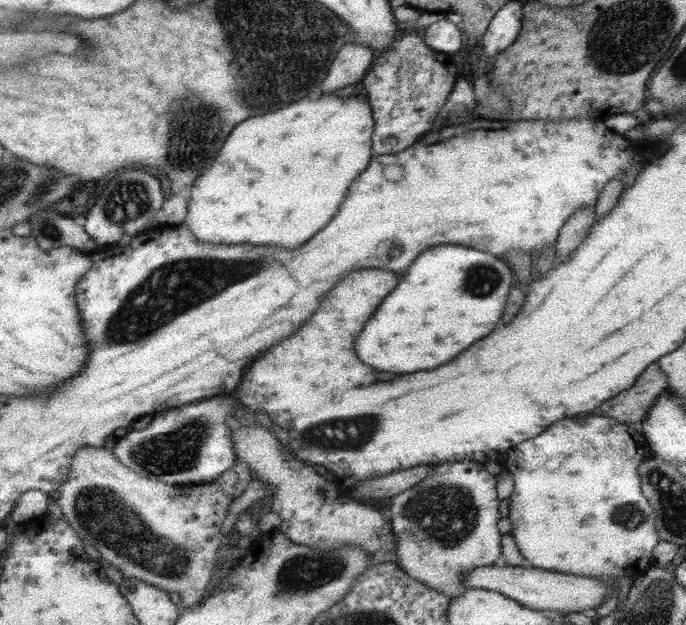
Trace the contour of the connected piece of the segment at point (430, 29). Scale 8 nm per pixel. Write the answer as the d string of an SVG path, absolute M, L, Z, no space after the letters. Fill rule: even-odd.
M441 19L427 26L422 41L431 50L447 53L450 56L464 48L464 37L459 28L447 19Z

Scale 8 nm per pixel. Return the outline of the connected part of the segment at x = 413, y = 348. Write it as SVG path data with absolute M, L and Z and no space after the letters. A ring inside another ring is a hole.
M435 246L423 250L415 262L409 266L407 274L401 278L399 286L383 300L379 310L373 318L365 324L365 332L359 334L355 342L357 358L383 372L399 372L411 374L417 370L431 370L455 358L473 342L487 336L487 332L495 330L497 320L501 318L505 298L511 286L512 271L503 262L499 262L495 255L485 254L471 248L461 246Z

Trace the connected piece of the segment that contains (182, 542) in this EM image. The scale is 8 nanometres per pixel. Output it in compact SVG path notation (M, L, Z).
M110 446L79 448L72 456L67 478L58 488L57 506L62 518L85 544L86 550L99 562L115 564L123 576L131 576L156 586L165 592L176 592L181 599L180 609L193 608L204 600L213 581L218 553L222 548L221 522L226 515L231 498L241 495L253 478L248 466L241 461L220 474L221 479L199 485L170 485L139 476L123 466L111 452Z

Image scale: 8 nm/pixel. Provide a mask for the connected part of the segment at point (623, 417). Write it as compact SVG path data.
M651 363L637 376L635 382L628 388L605 400L598 410L605 416L614 418L617 422L642 422L646 410L655 402L661 392L666 391L666 374L659 365Z

